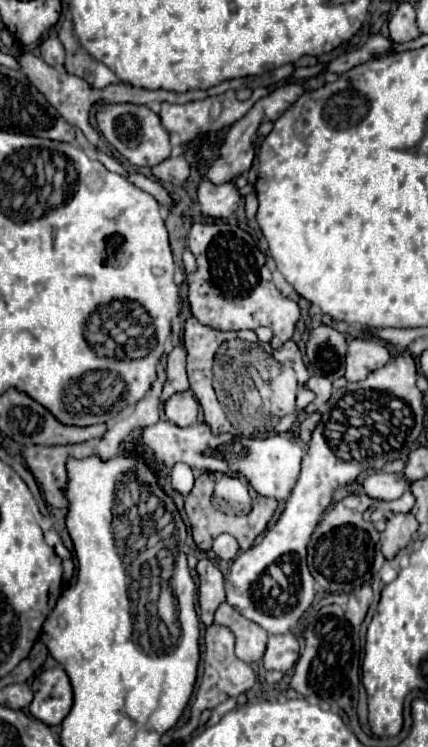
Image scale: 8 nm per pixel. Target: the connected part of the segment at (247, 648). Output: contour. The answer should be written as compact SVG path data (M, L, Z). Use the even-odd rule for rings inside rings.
M222 603L216 609L214 623L226 625L234 633L234 637L236 637L236 657L238 659L242 659L244 663L256 663L256 661L262 659L262 655L266 651L268 633L260 625L242 617L228 603Z

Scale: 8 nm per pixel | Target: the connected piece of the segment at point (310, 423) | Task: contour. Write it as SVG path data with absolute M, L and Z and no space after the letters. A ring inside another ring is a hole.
M312 413L312 415L308 415L308 417L300 423L300 439L302 439L304 443L310 441L310 435L312 435L312 431L316 429L318 421L320 421L320 413Z

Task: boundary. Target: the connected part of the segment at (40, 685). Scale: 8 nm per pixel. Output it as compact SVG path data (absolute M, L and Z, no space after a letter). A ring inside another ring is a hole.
M60 665L52 669L42 669L32 681L32 691L34 691L34 701L30 703L30 713L46 725L60 725L62 719L72 709L72 687L70 687L66 671Z

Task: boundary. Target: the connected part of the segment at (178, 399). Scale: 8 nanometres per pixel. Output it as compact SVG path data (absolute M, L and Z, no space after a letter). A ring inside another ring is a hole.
M192 391L174 393L164 403L164 413L166 413L168 421L174 423L174 425L178 425L178 427L188 427L188 425L196 423L198 411L200 411L200 405L194 399L194 393Z

